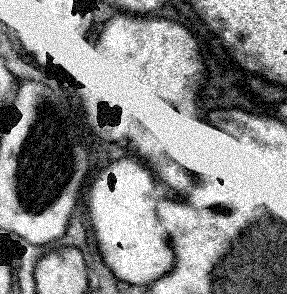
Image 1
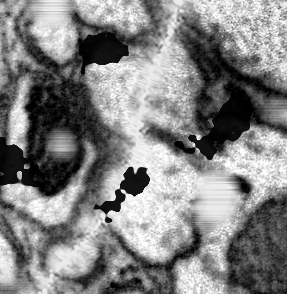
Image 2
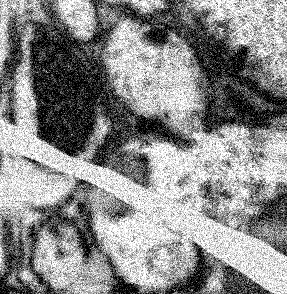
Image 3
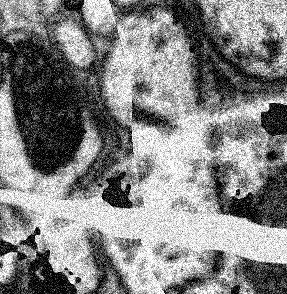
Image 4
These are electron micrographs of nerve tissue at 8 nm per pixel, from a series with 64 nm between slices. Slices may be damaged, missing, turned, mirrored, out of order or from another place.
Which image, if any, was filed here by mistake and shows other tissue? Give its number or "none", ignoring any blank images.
none

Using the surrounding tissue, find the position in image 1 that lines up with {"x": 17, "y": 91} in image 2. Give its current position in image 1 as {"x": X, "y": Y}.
{"x": 15, "y": 91}

